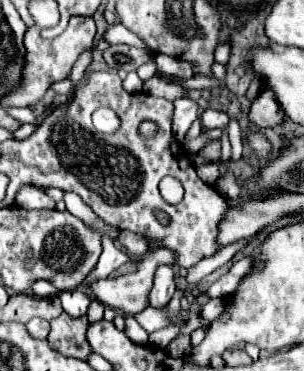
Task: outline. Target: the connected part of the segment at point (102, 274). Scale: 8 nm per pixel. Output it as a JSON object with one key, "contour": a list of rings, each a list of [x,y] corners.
{"contour":[[[102,236],[102,256],[94,268],[94,272],[90,272],[90,276],[86,278],[86,282],[94,282],[100,278],[108,278],[112,274],[112,270],[116,270],[118,266],[122,266],[124,262],[128,262],[128,256],[122,254],[118,248],[114,248],[114,244]]]}

